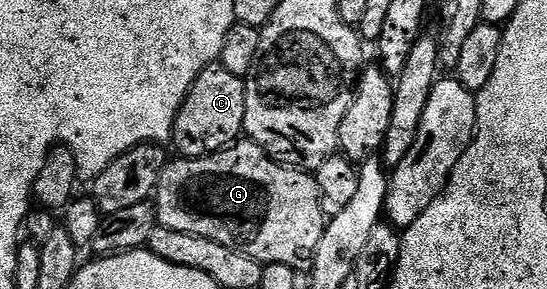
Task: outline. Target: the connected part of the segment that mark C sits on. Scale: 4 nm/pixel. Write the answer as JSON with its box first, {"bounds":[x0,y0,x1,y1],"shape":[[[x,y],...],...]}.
{"bounds":[173,63,247,158],"shape":[[[218,63],[208,65],[205,71],[199,73],[199,78],[193,83],[193,87],[187,93],[183,105],[179,108],[179,114],[175,120],[175,132],[173,145],[180,149],[184,158],[208,157],[211,153],[219,153],[240,140],[245,123],[245,103],[247,102],[247,86],[244,78],[225,71],[225,67]]]}

